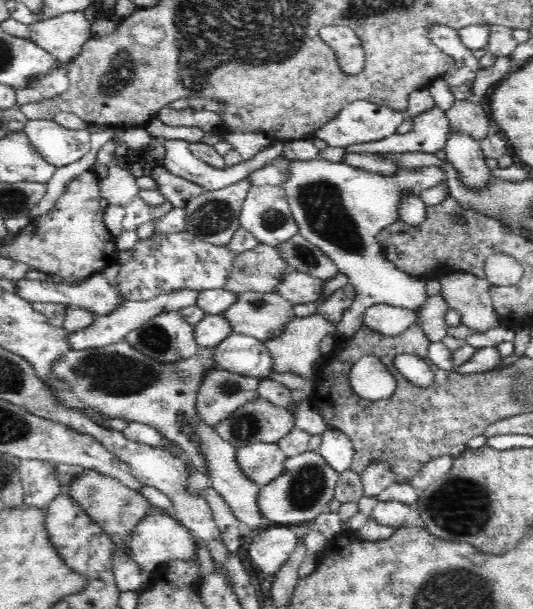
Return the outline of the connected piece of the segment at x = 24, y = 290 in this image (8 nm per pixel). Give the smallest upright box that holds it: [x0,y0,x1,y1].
[17,269,124,318]

